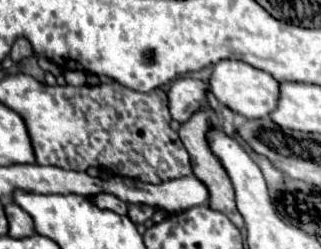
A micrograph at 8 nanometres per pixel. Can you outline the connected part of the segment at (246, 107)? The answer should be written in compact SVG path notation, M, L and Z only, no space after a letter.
M222 60L212 68L210 78L210 90L218 98L218 102L226 104L230 110L246 116L248 120L264 118L270 112L276 110L276 104L280 100L280 84L274 80L272 74L252 68L250 64L242 60Z

